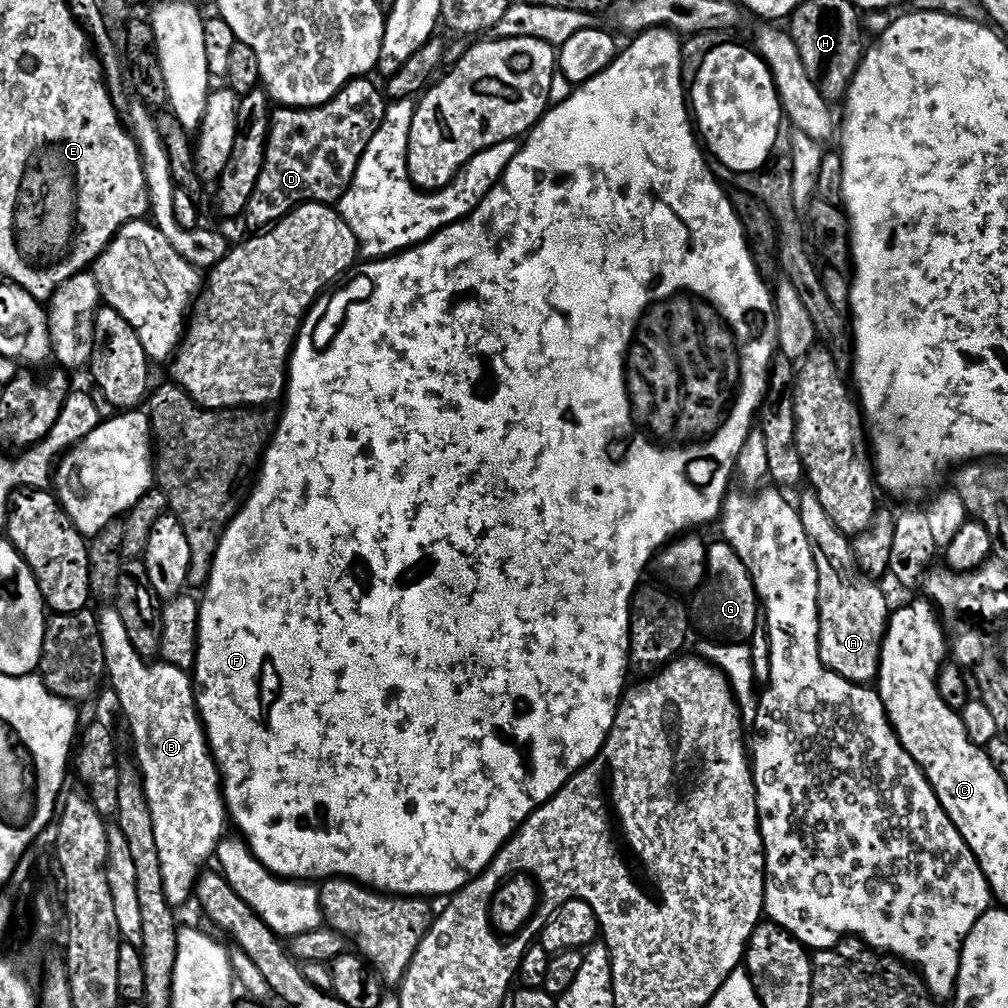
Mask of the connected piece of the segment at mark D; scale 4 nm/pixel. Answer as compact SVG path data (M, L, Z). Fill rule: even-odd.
M371 79L351 80L330 102L317 108L289 108L280 106L273 111L272 125L266 146L266 162L262 166L262 178L254 186L254 198L246 213L246 221L252 230L267 230L279 224L285 216L296 211L301 204L335 205L344 196L370 138L384 121L386 96L371 84ZM328 132L328 149L324 156L320 148L312 144Z

